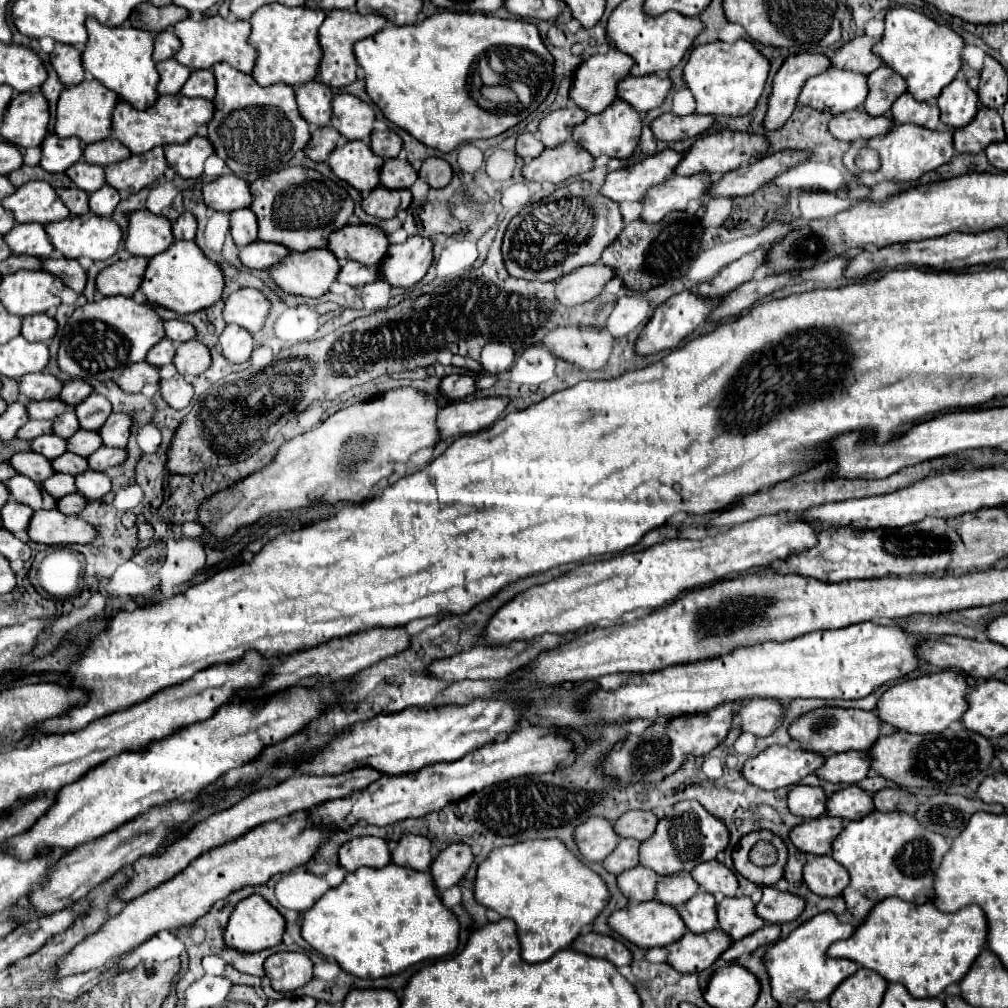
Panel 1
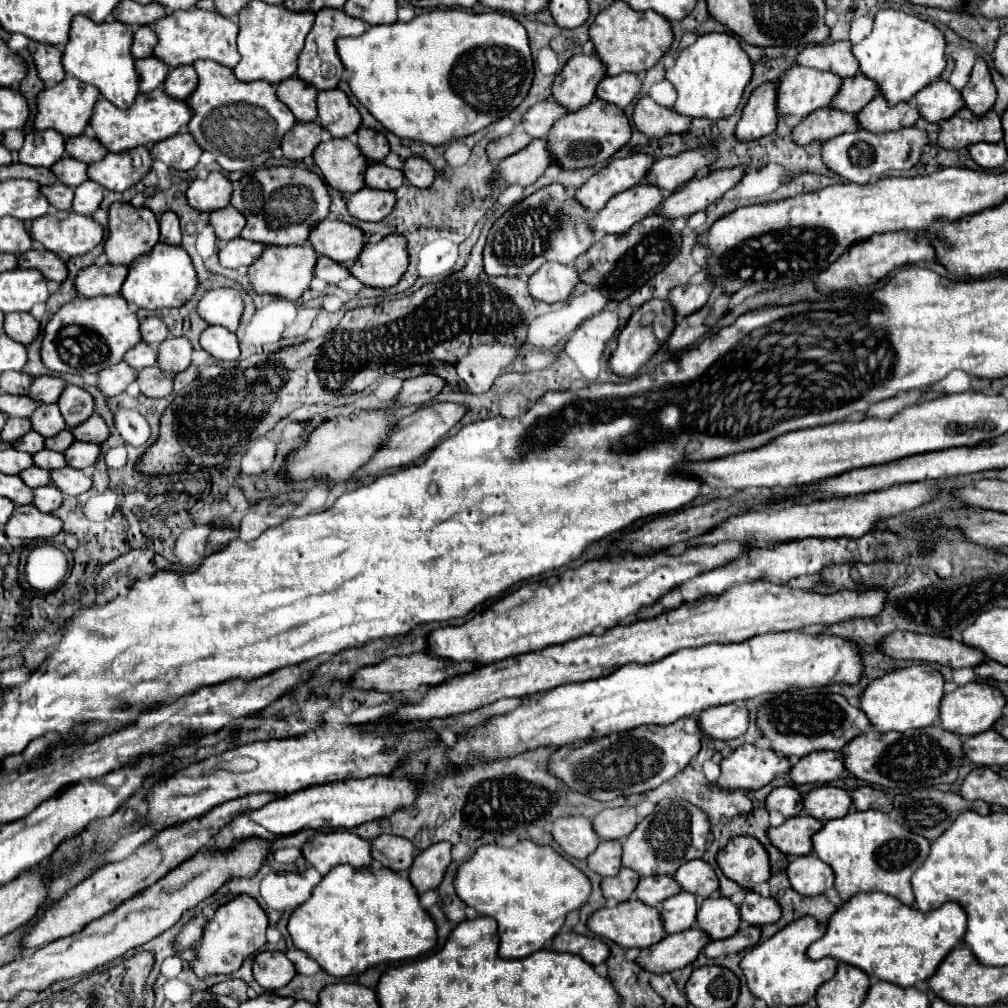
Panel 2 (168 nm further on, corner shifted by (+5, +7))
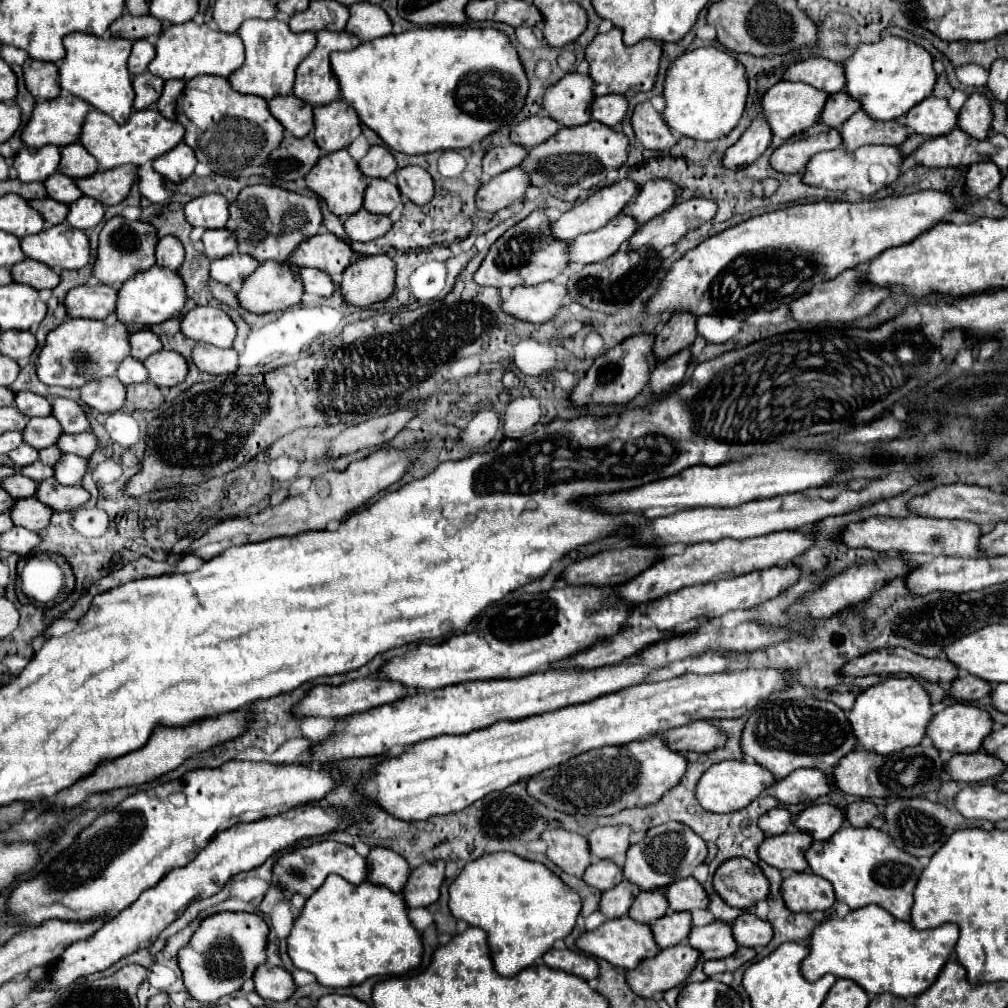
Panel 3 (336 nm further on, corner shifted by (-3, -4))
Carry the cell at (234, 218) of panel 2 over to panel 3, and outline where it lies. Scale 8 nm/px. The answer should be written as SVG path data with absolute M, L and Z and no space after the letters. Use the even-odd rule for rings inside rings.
M206 230L202 234L202 244L204 244L204 254L210 260L224 258L232 252L236 252L236 238L228 230Z

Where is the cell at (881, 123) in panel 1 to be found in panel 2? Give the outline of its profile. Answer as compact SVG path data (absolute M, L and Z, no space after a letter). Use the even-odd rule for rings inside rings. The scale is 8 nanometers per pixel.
M824 107L804 117L794 129L794 141L808 145L812 141L828 141L846 131L856 131L858 119L854 113Z

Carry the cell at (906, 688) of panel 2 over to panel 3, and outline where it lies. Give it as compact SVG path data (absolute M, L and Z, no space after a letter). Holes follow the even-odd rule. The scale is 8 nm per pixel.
M886 678L856 696L854 708L848 712L852 734L862 750L876 754L894 754L924 740L924 728L932 718L930 696L914 678Z

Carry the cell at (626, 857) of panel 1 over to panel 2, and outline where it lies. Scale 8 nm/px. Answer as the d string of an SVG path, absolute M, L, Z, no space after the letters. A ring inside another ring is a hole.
M600 841L594 855L588 855L588 867L602 877L618 875L622 867L622 843L620 841Z

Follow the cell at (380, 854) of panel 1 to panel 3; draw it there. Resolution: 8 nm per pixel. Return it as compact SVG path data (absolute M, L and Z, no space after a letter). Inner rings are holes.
M316 842L306 848L298 848L288 854L282 854L276 860L272 874L276 878L276 884L282 890L302 894L304 898L308 898L310 894L314 894L320 888L320 884L326 880L328 874L338 874L344 880L348 880L350 884L362 884L366 880L366 860L362 856L358 856L352 846L346 846L340 842Z

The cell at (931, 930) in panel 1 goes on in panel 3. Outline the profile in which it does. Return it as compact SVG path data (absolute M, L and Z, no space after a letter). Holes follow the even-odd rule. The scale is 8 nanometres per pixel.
M866 906L848 912L844 918L832 916L822 920L810 936L810 954L802 960L802 976L816 982L824 974L854 980L868 994L894 994L914 998L928 990L942 970L944 962L954 952L958 942L958 926L942 924L930 930L916 930L910 922L892 918L880 906Z

